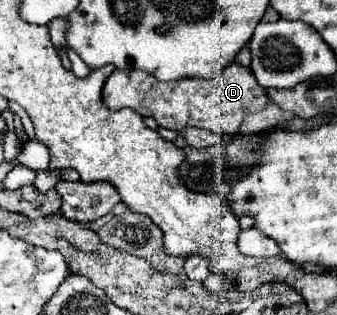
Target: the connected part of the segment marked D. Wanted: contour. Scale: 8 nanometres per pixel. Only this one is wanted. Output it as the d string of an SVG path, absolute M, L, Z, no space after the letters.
M231 63L223 67L213 79L179 79L179 81L157 81L147 71L119 71L105 81L103 87L103 103L111 111L119 111L123 107L133 109L141 117L153 117L159 127L173 129L183 133L189 127L209 129L215 133L237 135L243 119L263 107L269 105L267 93L257 85L255 77L247 67L239 63Z

